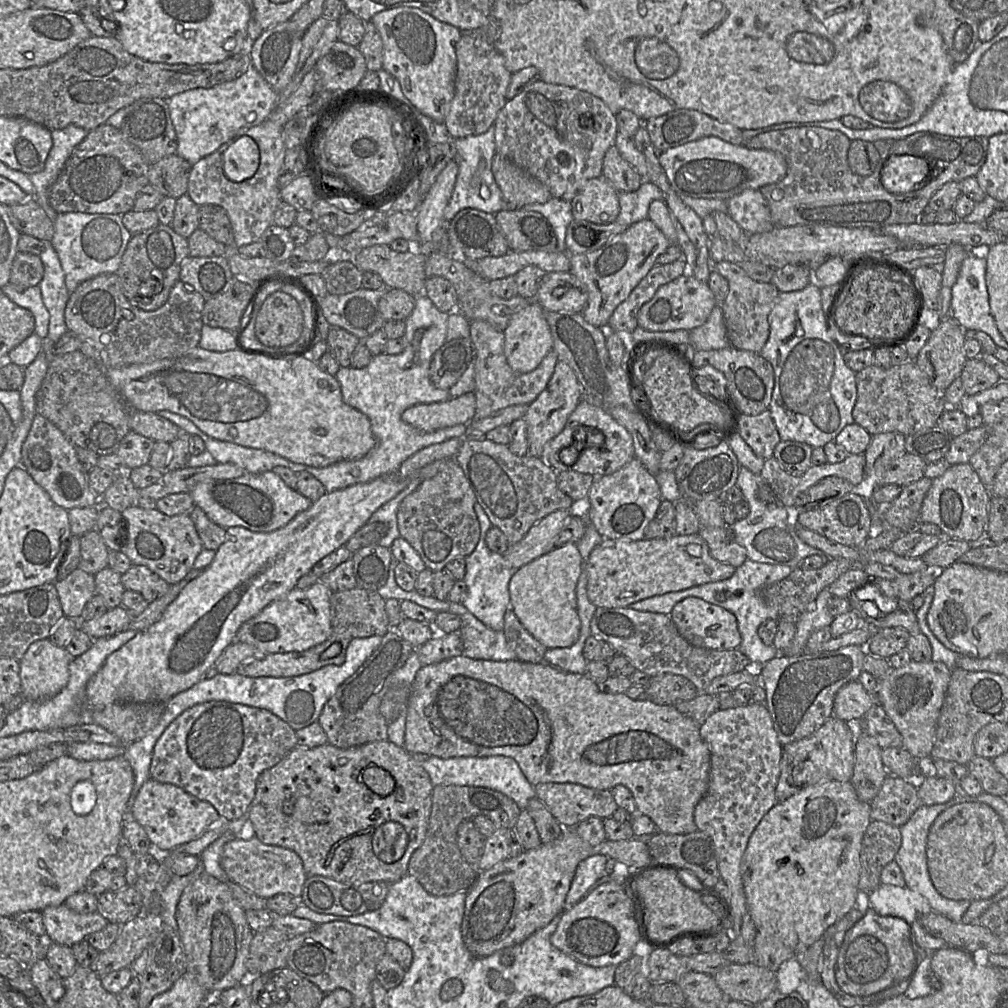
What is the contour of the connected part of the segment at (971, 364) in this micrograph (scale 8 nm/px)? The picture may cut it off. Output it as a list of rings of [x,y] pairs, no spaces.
[[[981,357],[967,359],[959,377],[966,395],[977,394],[1002,381],[998,373]]]

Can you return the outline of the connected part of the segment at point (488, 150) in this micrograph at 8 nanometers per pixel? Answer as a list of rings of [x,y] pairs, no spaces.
[[[494,124],[484,133],[455,139],[458,174],[451,198],[444,210],[444,218],[451,221],[462,209],[473,208],[495,215],[501,210],[517,210],[508,205],[494,180],[491,166],[496,154]]]

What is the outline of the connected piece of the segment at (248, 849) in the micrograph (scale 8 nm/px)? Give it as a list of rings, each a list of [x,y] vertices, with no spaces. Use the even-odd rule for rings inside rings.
[[[255,836],[248,840],[236,837],[228,842],[223,849],[221,865],[234,883],[264,899],[278,894],[301,897],[307,879],[302,859],[297,853],[264,844]]]

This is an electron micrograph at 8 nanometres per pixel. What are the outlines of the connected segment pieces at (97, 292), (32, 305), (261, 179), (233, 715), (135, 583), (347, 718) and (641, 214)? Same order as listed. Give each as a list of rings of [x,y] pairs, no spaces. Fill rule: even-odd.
[[[104,273],[85,280],[70,294],[64,319],[67,329],[74,332],[81,342],[79,350],[93,359],[103,370],[106,370],[173,358],[198,347],[204,325],[202,310],[205,301],[206,299],[200,293],[179,279],[173,285],[168,299],[160,308],[143,311],[130,304],[123,293],[120,278],[116,273]]]
[[[8,283],[1,289],[12,302],[31,311],[35,320],[34,333],[42,339],[47,337],[50,314],[43,303],[39,286],[22,288]]]
[[[269,119],[258,126],[240,129],[236,132],[236,137],[248,136],[252,138],[260,151],[259,167],[256,173],[247,180],[233,182],[224,174],[223,153],[232,140],[222,144],[216,151],[201,158],[191,167],[187,195],[199,206],[218,205],[227,212],[232,225],[234,247],[258,242],[265,230],[273,225],[274,213],[282,201],[278,177],[287,151],[282,134],[283,126],[277,125]]]
[[[208,701],[185,710],[159,737],[152,753],[150,778],[178,786],[209,802],[224,821],[237,820],[247,817],[260,774],[277,765],[297,746],[296,731],[269,710],[227,701]]]
[[[132,565],[121,574],[121,582],[125,590],[139,592],[148,603],[163,596],[170,588],[170,584],[142,565]]]
[[[390,630],[382,636],[380,645],[358,670],[338,687],[323,707],[318,723],[325,731],[329,744],[349,748],[388,740],[389,723],[380,713],[379,707],[391,687],[391,678],[416,649],[395,630]]]
[[[643,181],[634,192],[619,193],[620,212],[616,222],[629,227],[648,218],[649,206],[654,200],[664,200],[662,190],[653,183]]]

